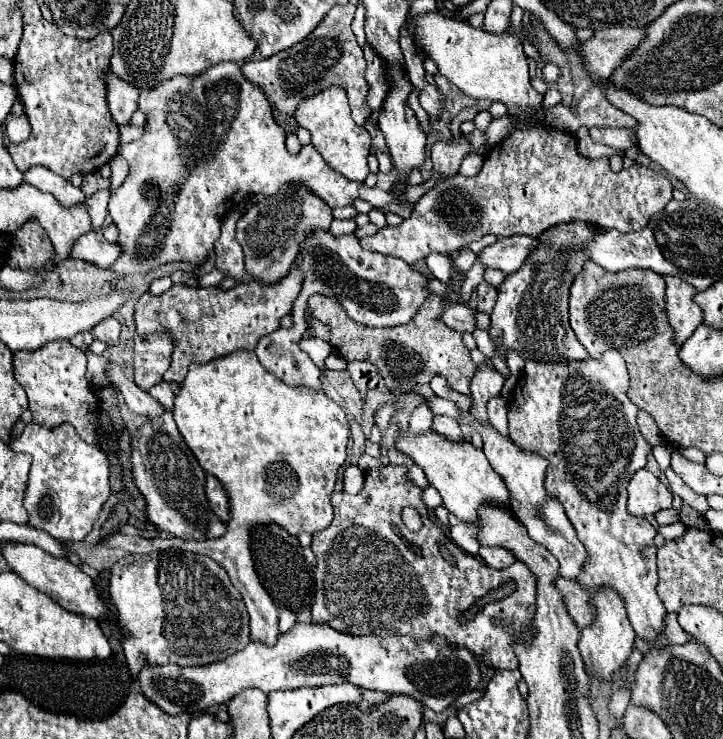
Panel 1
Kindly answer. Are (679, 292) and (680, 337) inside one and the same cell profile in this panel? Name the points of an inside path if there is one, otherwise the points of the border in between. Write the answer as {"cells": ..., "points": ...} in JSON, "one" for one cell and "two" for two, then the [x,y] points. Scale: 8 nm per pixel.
{"cells":"one","points":[[689,322]]}

